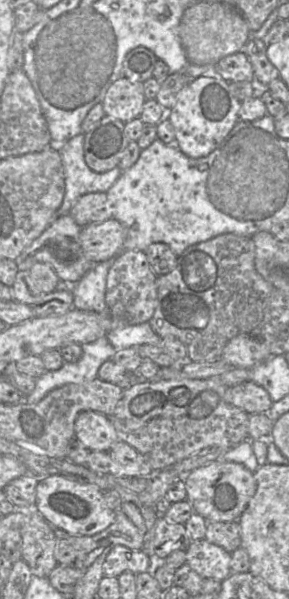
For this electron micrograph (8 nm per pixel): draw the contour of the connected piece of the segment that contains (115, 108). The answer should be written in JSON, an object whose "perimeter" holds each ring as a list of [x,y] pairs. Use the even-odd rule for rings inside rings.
{"perimeter":[[[120,78],[109,87],[100,104],[105,116],[127,123],[139,118],[146,101],[143,83]]]}

